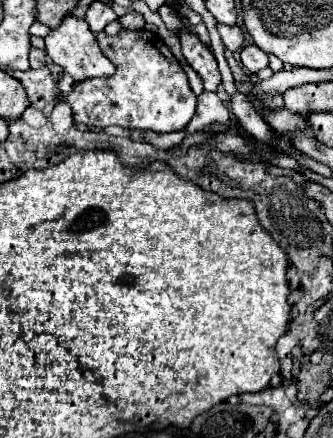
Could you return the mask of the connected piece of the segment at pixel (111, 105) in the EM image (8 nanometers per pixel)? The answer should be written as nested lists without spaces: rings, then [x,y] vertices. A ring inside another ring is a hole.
[[[122,30],[116,36],[108,36],[100,32],[96,40],[104,56],[116,66],[116,74],[112,78],[74,84],[72,94],[62,98],[72,106],[76,124],[86,128],[106,128],[116,124],[126,130],[136,128],[158,134],[178,132],[188,126],[196,114],[196,96],[190,90],[180,62],[172,56],[158,34],[148,30]]]

